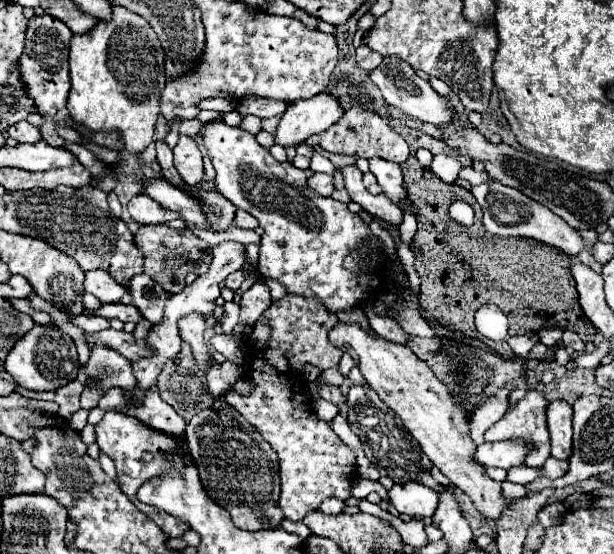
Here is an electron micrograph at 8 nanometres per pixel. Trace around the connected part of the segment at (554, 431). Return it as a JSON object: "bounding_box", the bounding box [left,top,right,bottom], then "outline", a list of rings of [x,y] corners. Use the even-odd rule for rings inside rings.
{"bounding_box":[546,401,572,459],"outline":[[[552,401],[546,409],[548,429],[552,437],[552,457],[568,459],[572,453],[572,405],[566,401]]]}

